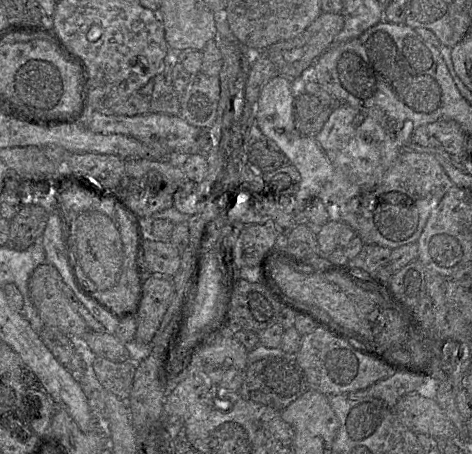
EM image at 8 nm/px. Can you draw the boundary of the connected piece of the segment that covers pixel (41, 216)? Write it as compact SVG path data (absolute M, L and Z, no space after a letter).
M39 205L21 206L10 220L7 246L16 251L24 251L41 238L49 218L49 213Z

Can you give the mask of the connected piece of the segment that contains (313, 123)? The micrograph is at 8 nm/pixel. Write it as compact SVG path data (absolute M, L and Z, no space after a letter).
M304 89L296 90L292 106L295 128L304 136L315 136L328 120L334 106Z

